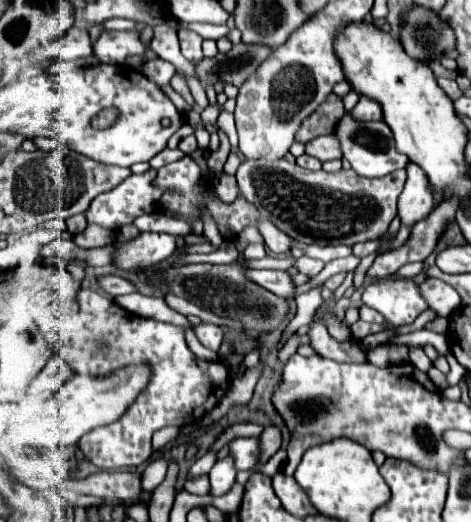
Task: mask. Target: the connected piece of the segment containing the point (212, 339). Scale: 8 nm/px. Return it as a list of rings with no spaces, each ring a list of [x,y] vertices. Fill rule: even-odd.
[[[199,323],[199,325],[195,325],[195,335],[197,335],[197,339],[205,347],[209,347],[213,351],[219,349],[221,339],[223,339],[223,331],[217,331],[217,327],[211,325],[211,323]]]

